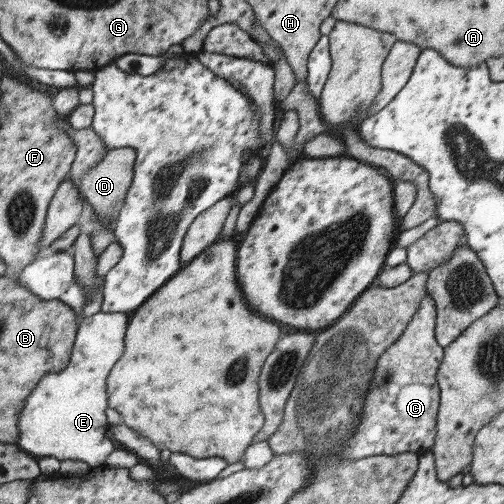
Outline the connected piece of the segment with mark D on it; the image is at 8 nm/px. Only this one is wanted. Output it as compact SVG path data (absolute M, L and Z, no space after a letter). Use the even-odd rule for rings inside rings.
M132 148L108 149L104 157L90 167L82 179L80 179L80 193L94 213L104 224L113 224L119 210L124 206L124 198L133 181L134 165L136 162L136 150Z

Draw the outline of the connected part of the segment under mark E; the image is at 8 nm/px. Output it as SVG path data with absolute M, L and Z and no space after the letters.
M100 312L90 317L84 317L74 340L71 358L64 370L50 371L40 378L36 387L30 391L24 407L17 416L17 445L36 459L52 456L62 460L78 460L89 464L93 469L105 464L107 456L114 450L114 442L106 436L110 429L107 422L108 391L106 382L109 372L116 362L124 355L124 333L127 330L131 314Z

